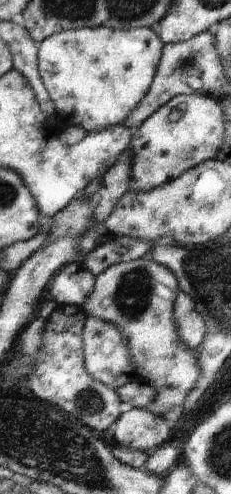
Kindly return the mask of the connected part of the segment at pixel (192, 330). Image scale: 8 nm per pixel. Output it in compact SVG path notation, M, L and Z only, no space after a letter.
M177 292L174 301L174 320L180 340L194 349L203 343L206 323L197 313L193 300L185 292Z

